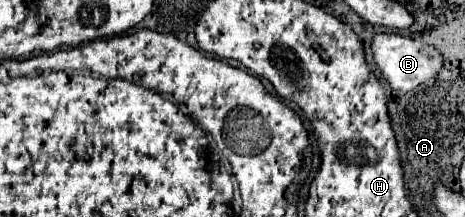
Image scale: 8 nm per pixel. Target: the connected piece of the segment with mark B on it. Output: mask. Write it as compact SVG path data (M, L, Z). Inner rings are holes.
M376 34L372 40L372 52L374 52L376 66L382 70L392 90L400 90L400 92L414 90L416 86L434 78L442 68L442 54L438 52L438 48L398 34Z

